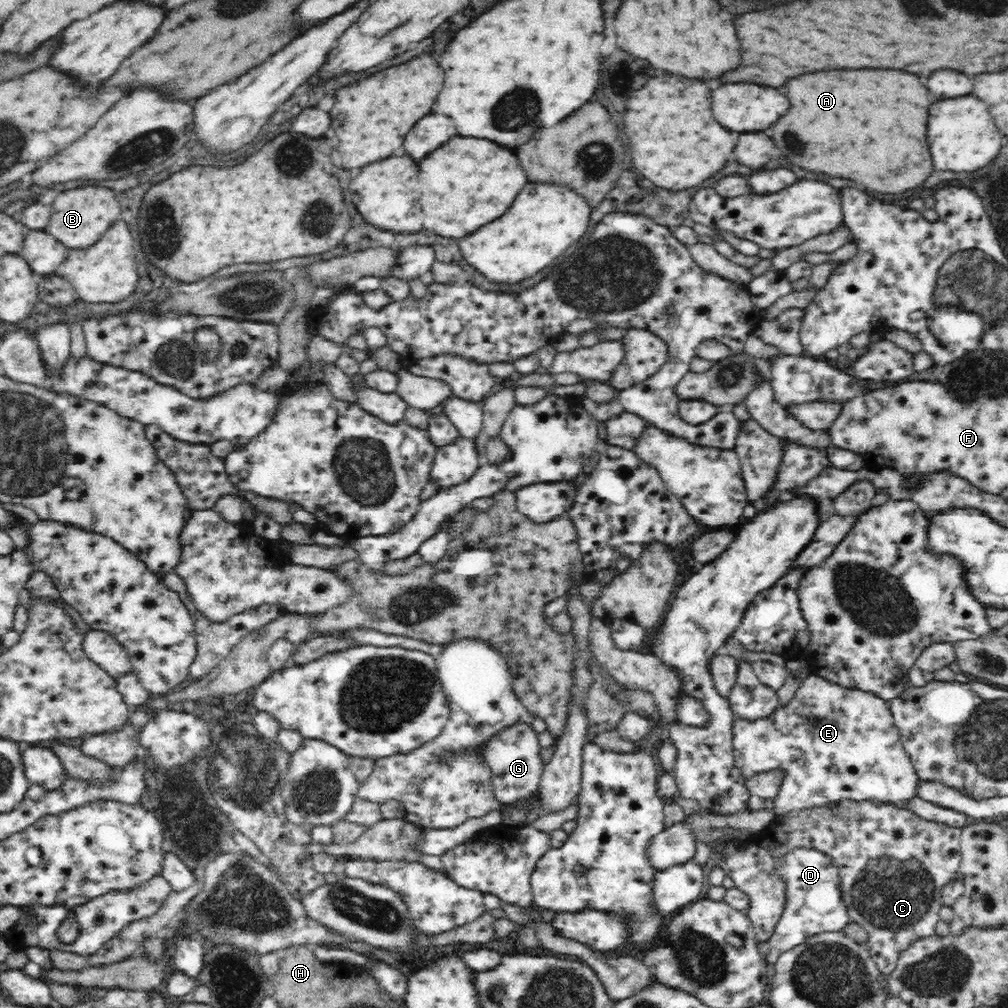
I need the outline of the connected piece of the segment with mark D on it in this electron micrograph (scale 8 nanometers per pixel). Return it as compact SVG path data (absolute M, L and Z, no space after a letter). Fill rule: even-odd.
M798 848L784 858L780 873L788 885L788 900L772 936L767 940L770 950L766 958L772 964L777 962L781 952L806 942L807 938L819 932L842 931L850 922L839 891L839 876L825 854L811 848Z

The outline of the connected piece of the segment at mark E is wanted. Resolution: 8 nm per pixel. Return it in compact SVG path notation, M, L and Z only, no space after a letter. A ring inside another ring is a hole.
M811 671L801 680L790 704L779 707L770 718L756 722L734 719L733 756L735 767L745 781L779 766L788 771L783 790L772 800L775 812L819 805L838 797L885 801L893 803L896 808L910 809L910 804L919 798L918 788L922 780L910 753L904 748L889 701L874 692L840 689Z

